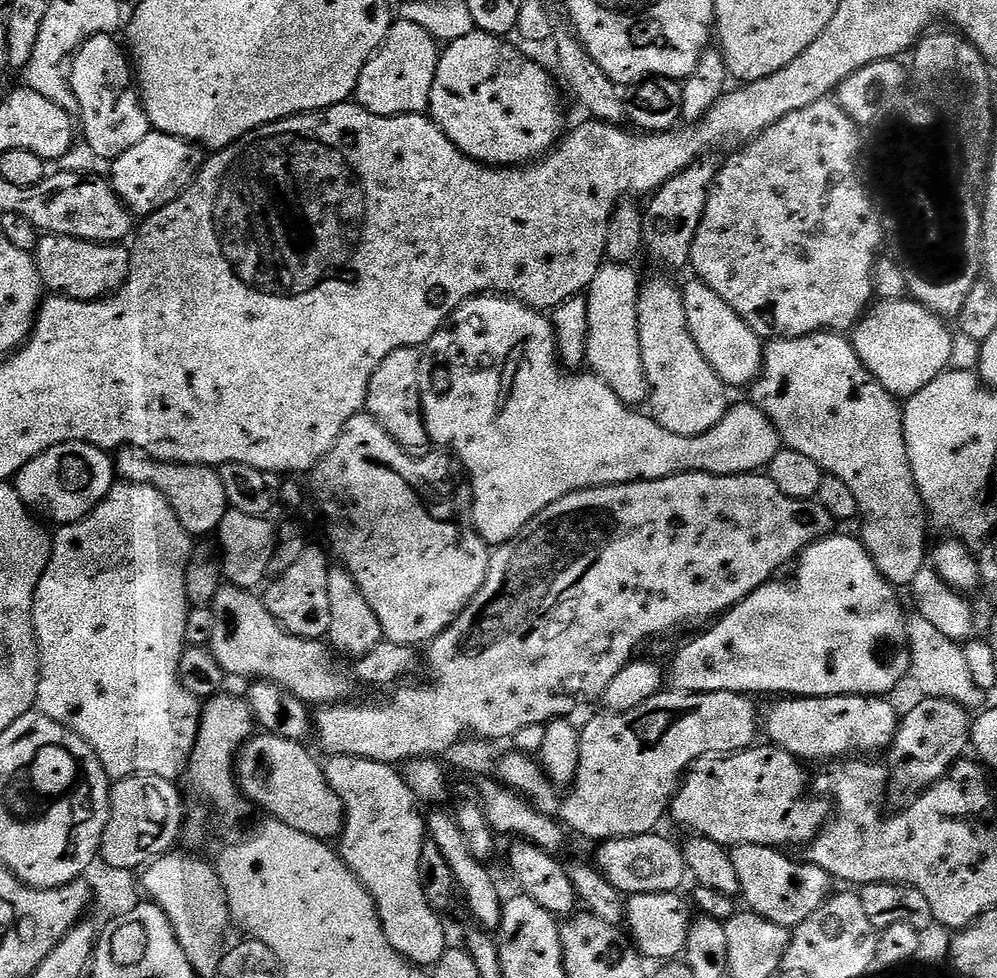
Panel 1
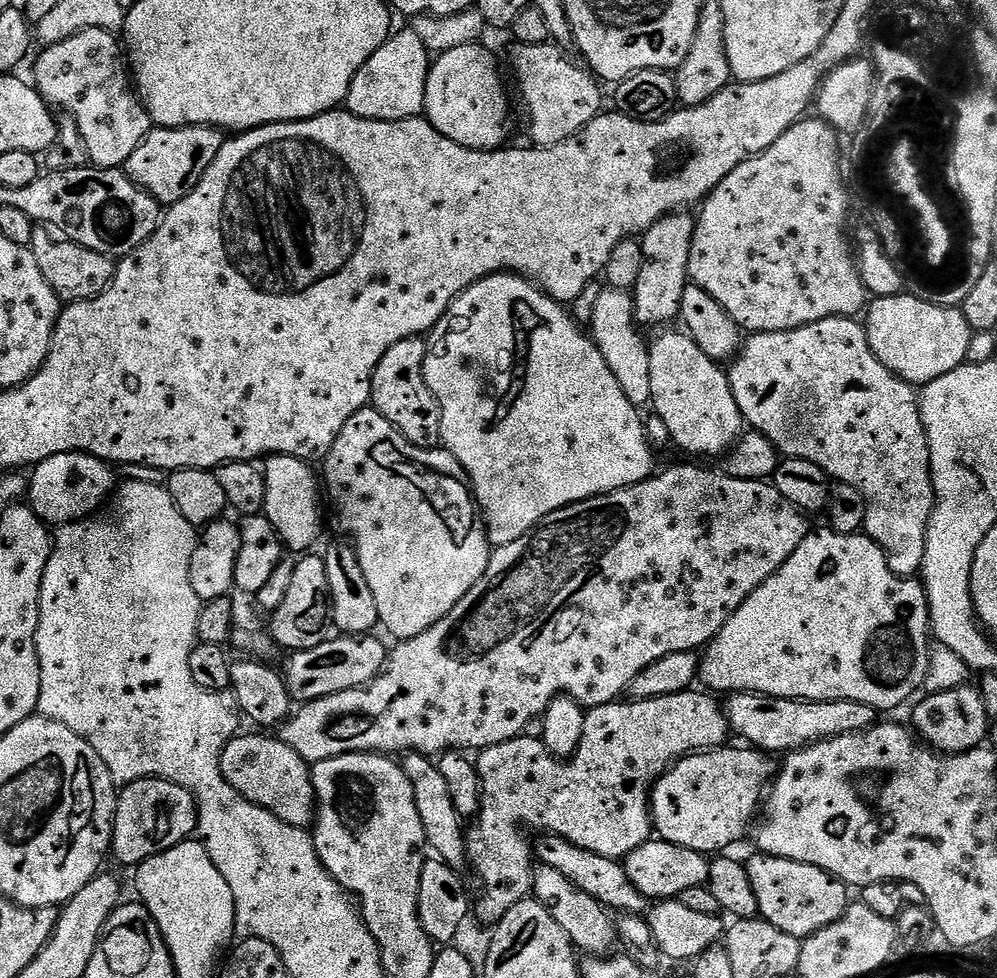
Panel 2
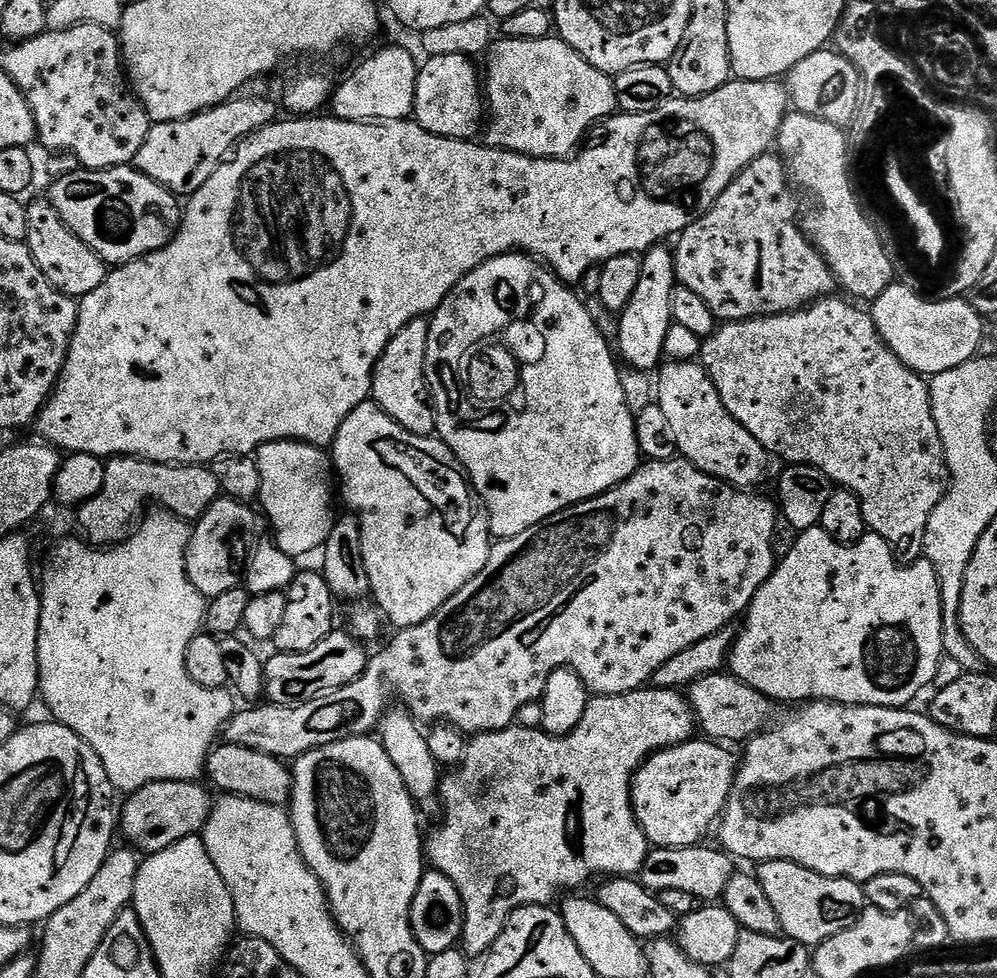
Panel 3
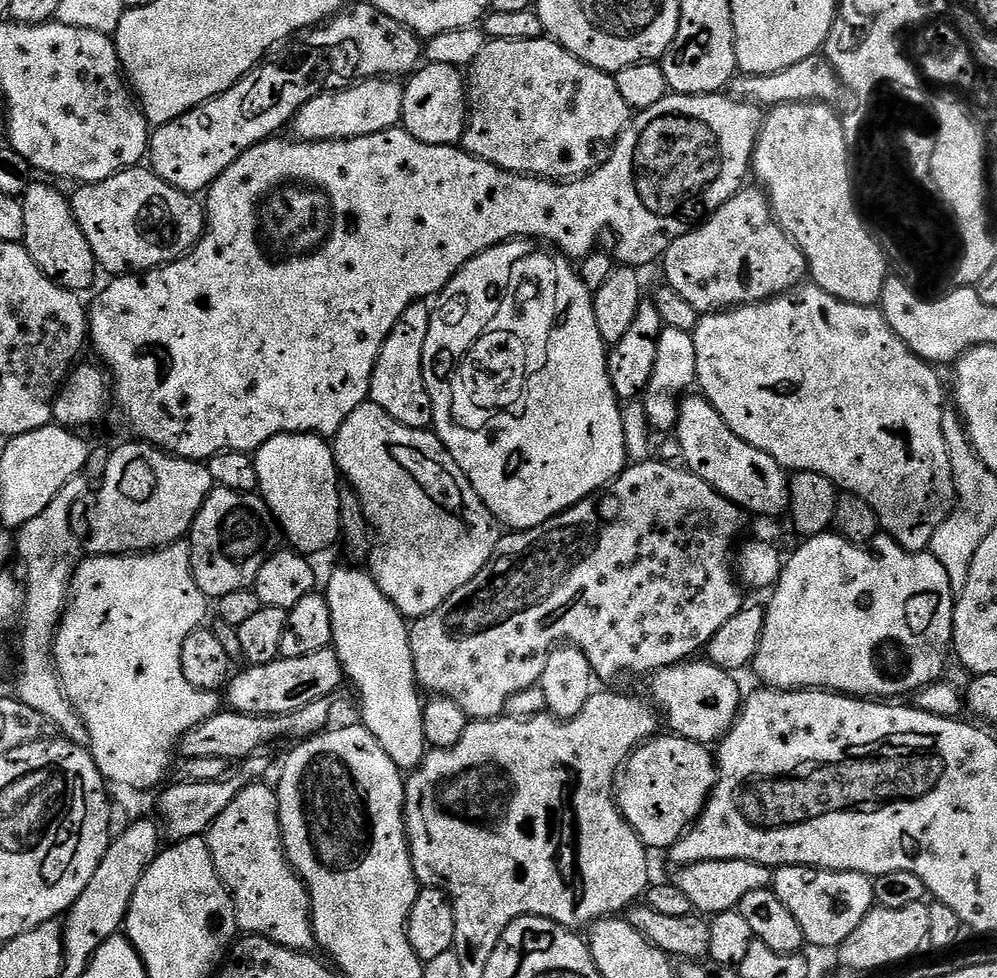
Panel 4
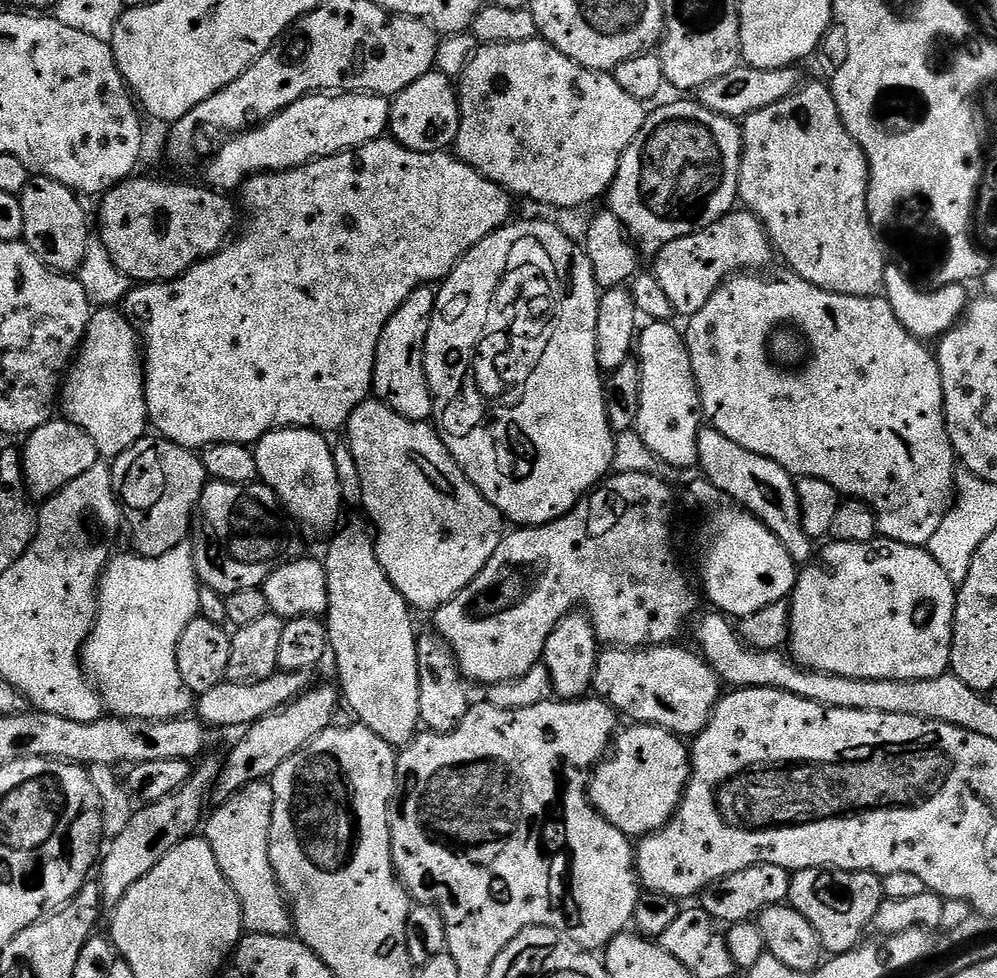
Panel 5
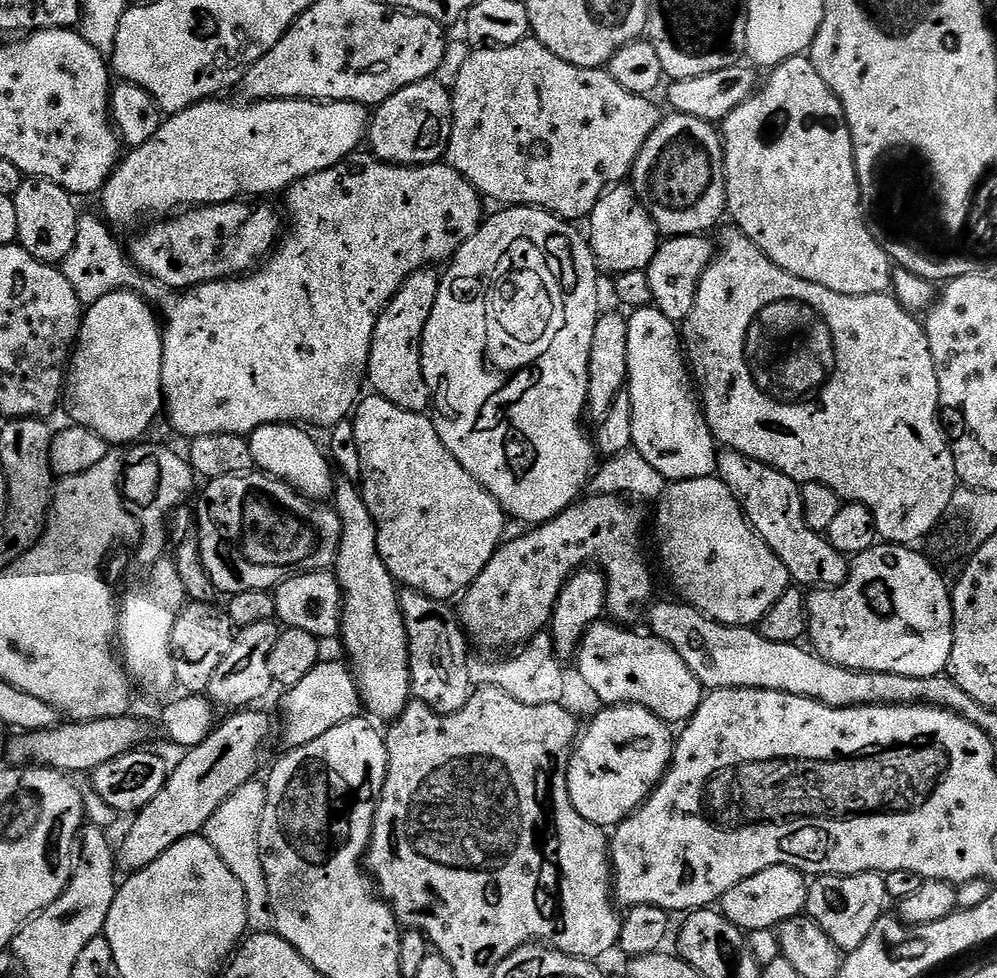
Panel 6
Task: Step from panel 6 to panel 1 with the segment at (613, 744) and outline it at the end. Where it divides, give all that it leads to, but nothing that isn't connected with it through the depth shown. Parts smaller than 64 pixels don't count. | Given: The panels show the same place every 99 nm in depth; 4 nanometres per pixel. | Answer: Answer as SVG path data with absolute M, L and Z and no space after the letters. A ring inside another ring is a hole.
M760 747L731 756L703 756L693 762L672 797L671 819L689 828L691 835L705 836L729 850L740 844L767 844L777 850L787 849L787 844L811 844L829 819L829 805L804 796L808 788L810 792L810 776L808 780L801 761L781 748Z

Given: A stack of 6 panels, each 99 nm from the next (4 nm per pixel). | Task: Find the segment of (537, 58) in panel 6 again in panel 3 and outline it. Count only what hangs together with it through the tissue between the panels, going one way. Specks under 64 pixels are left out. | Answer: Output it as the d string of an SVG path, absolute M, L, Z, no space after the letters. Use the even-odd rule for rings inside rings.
M555 35L537 40L497 39L486 59L488 76L486 72L482 84L486 127L482 137L487 147L539 160L568 158L581 147L580 139L596 123L597 127L617 111L613 77L590 66L578 50Z

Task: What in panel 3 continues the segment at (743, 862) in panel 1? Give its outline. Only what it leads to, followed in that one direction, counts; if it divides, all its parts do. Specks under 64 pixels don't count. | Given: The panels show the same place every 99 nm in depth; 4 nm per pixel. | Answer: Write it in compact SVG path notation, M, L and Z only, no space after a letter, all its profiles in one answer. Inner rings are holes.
M765 860L755 869L756 880L770 898L783 935L799 944L815 946L842 934L861 916L866 907L863 887L841 876L823 876L789 860Z

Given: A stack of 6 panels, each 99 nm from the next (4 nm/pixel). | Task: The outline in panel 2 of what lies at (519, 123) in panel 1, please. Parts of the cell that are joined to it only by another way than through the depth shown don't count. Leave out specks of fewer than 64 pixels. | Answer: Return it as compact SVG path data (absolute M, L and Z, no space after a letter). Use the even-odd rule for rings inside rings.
M477 42L467 44L466 46L458 46L455 50L446 50L439 53L431 61L428 69L428 77L426 78L426 98L424 99L423 115L432 123L434 130L438 130L438 134L442 134L446 138L450 138L450 142L458 142L458 146L466 146L470 150L478 150L479 152L494 152L497 148L505 147L509 143L508 135L512 132L512 108L508 105L508 92L504 89L504 80L500 77L500 64L496 61L496 56L488 48L483 48L483 43Z

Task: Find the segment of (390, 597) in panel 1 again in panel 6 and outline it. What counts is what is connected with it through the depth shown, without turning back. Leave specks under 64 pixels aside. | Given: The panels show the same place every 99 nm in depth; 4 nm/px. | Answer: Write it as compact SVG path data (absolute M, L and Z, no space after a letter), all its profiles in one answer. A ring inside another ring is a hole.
M375 394L365 395L357 403L354 409L354 419L352 420L354 438L358 438L358 454L362 458L359 483L362 485L366 506L376 523L378 554L382 558L386 570L390 570L392 579L396 581L397 585L413 592L421 592L430 598L451 601L453 599L452 596L457 595L456 597L459 597L467 592L469 586L478 578L478 574L482 574L482 570L486 570L490 558L494 558L494 554L499 550L502 541L505 539L504 520L506 521L506 513L498 501L462 467L458 462L458 458L454 458L454 454L450 454L450 450L446 450L435 423L431 419L427 420L428 418L423 412L402 410L398 406L394 406L394 402L386 402L386 398L381 396Z

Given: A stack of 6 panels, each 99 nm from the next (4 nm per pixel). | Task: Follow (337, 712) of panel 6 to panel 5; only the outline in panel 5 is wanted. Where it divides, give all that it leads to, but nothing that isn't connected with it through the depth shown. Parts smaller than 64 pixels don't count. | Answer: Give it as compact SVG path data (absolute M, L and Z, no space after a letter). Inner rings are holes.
M317 683L315 686L309 687L308 691L291 700L289 704L284 704L277 710L266 714L266 718L258 718L258 722L254 722L243 733L244 740L240 740L232 748L232 753L229 754L228 760L223 761L220 777L216 780L214 796L217 796L217 801L223 802L228 800L234 793L245 788L247 784L253 784L259 780L268 780L278 770L278 766L282 766L282 762L286 762L286 758L290 758L294 754L298 754L298 750L302 750L314 738L318 738L318 734L322 734L327 728L333 727L336 716L336 707L341 707L342 696L335 687L332 688L328 684Z

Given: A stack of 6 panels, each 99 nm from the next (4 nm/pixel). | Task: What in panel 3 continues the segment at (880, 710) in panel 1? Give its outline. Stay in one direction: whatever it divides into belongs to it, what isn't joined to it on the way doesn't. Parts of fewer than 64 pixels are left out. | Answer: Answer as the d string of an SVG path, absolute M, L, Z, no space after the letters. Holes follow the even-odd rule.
M717 674L702 678L691 685L690 703L696 715L699 731L713 742L729 742L741 740L747 742L760 735L769 727L768 719L772 716L773 701L758 690L746 686L731 674Z

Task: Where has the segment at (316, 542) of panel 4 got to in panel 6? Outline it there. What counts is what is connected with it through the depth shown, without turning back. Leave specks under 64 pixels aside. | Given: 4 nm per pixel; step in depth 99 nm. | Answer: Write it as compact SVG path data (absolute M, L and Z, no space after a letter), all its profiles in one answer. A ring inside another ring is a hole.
M267 424L252 432L248 438L251 453L256 467L269 476L286 481L296 491L308 499L322 502L329 499L335 491L335 475L333 465L320 450L315 440L303 427L288 424Z

